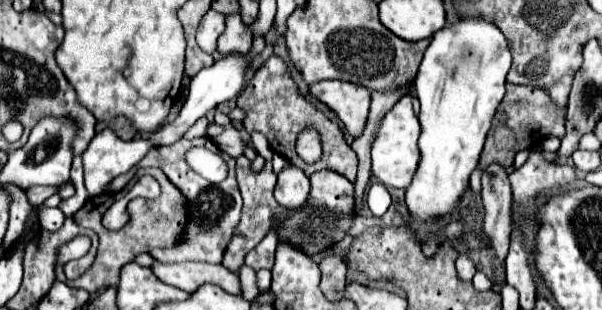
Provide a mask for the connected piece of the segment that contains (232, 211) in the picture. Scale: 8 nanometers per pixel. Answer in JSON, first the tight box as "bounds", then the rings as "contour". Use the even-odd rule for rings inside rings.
{"bounds":[136,136,242,262],"contour":[[[202,136],[202,138],[194,138],[194,140],[178,140],[170,146],[160,146],[160,148],[152,148],[136,168],[160,168],[168,180],[182,192],[182,196],[186,198],[188,204],[188,224],[182,232],[182,238],[178,240],[178,244],[174,244],[172,248],[154,248],[150,250],[150,256],[162,262],[186,262],[186,260],[196,260],[196,262],[222,262],[222,254],[228,246],[228,242],[234,236],[236,226],[240,224],[240,214],[242,214],[242,198],[238,192],[238,184],[236,184],[236,160],[230,158],[228,154],[220,152],[218,146],[212,142],[212,138]],[[194,146],[204,146],[216,154],[220,154],[227,163],[228,174],[226,180],[222,180],[220,184],[212,184],[208,180],[204,180],[200,174],[196,174],[188,164],[184,154],[194,148]]]}

